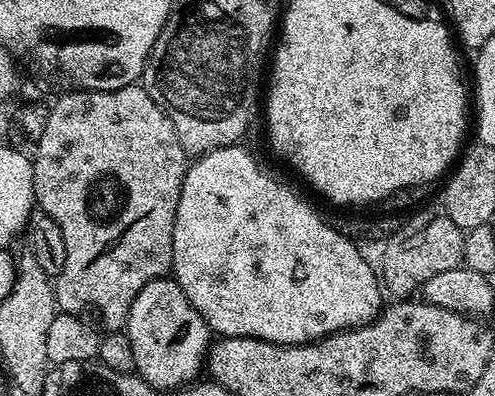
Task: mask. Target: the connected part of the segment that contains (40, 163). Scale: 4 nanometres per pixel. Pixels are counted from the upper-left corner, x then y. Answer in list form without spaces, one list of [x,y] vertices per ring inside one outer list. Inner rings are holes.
[[[128,85],[114,91],[68,90],[61,96],[64,97],[48,109],[45,129],[34,144],[36,154],[32,161],[35,203],[46,204],[46,210],[54,210],[54,214],[60,216],[58,222],[62,222],[65,265],[54,277],[56,306],[61,312],[81,316],[104,332],[118,332],[127,325],[130,306],[134,298],[138,298],[138,290],[142,290],[146,282],[165,279],[171,273],[174,218],[178,214],[180,187],[186,171],[186,153],[174,130],[174,122],[170,122],[154,98],[146,94],[143,85]],[[86,166],[92,166],[90,186],[84,186]],[[50,184],[58,184],[56,198],[60,198],[52,202],[52,206],[48,198]],[[72,194],[76,194],[78,206],[68,204]]]

